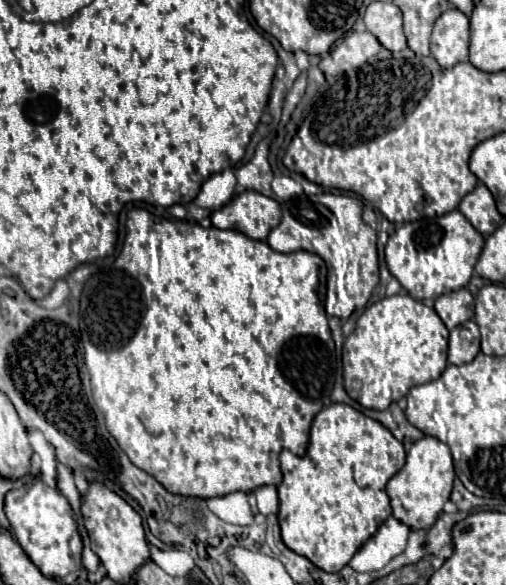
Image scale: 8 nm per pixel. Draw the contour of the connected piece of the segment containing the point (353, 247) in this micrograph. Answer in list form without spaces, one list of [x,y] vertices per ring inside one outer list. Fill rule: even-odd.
[[[326,193],[320,199],[302,195],[282,203],[282,221],[274,231],[270,231],[268,245],[280,253],[304,249],[320,255],[326,261],[328,291],[324,308],[328,317],[346,321],[354,311],[364,309],[380,281],[376,231],[362,221],[362,203],[356,197]]]

